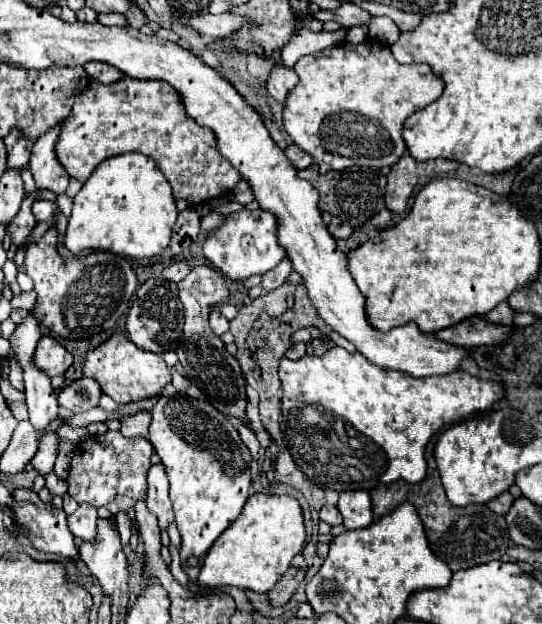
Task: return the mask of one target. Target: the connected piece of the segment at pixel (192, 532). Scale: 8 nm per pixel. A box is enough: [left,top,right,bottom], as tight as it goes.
[149,397,251,567]

